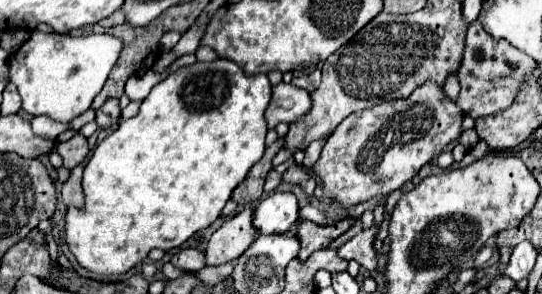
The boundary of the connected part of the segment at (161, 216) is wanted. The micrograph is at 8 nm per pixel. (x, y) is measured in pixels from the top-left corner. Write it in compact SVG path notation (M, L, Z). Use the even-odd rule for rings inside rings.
M226 59L212 63L196 61L154 85L150 95L142 101L138 115L120 121L118 129L94 149L94 155L84 167L84 207L68 207L64 217L64 237L76 261L98 275L122 275L142 263L154 247L164 251L176 249L196 231L212 225L234 187L242 183L250 167L264 155L268 131L264 107L270 101L270 89L272 85L266 75L246 75L238 65ZM210 73L210 83L204 81L202 91L200 77Z

